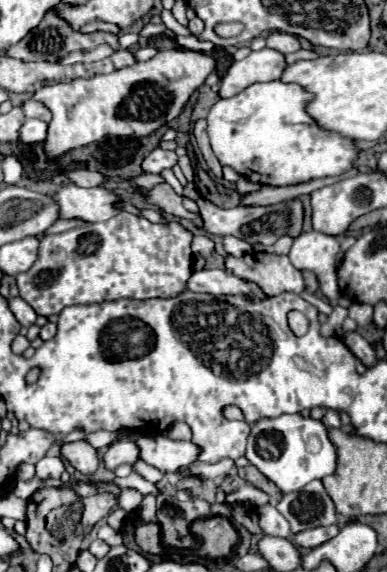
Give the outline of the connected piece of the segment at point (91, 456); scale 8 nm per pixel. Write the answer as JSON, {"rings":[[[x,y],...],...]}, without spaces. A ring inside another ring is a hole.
{"rings":[[[76,441],[62,445],[62,455],[70,461],[70,465],[82,475],[92,475],[98,469],[98,453],[86,441]]]}

